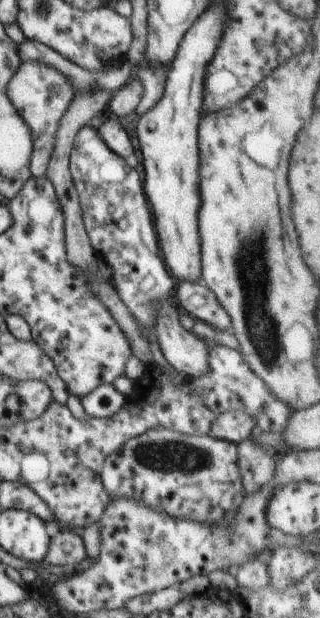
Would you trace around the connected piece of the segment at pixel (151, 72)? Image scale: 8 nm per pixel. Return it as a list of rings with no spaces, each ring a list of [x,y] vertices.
[[[149,65],[138,67],[136,73],[139,80],[145,86],[145,94],[143,100],[137,108],[137,114],[143,116],[143,112],[147,112],[149,108],[153,108],[157,104],[157,100],[161,100],[163,90],[165,90],[165,82],[167,82],[167,65],[162,67],[150,67]]]

